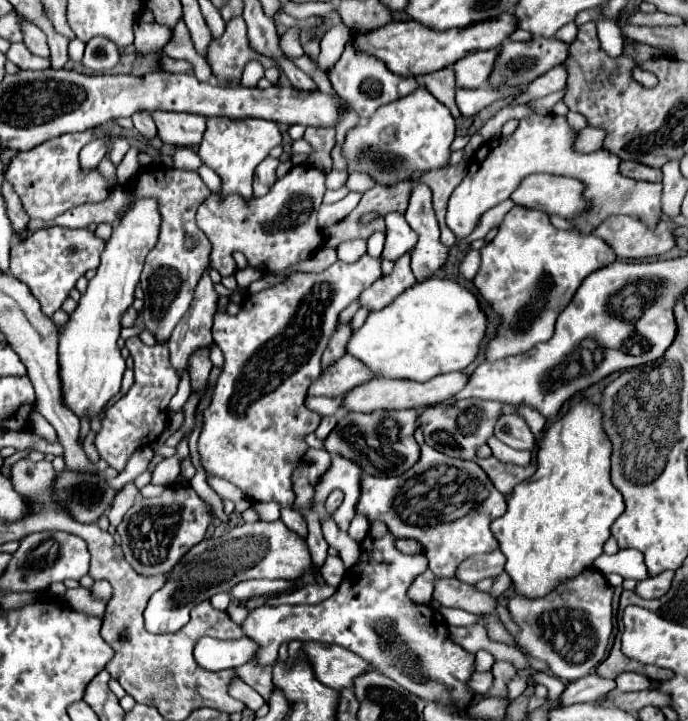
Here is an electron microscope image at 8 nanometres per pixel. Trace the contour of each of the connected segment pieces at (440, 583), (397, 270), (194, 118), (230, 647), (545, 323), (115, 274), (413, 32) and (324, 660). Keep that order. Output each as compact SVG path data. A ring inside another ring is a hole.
M436 577L432 597L444 607L466 609L474 615L488 615L488 613L494 613L494 609L496 609L494 597L490 597L486 593L478 593L474 589L474 585L462 583L454 577L450 577L450 579Z
M406 253L402 259L394 263L394 271L388 277L380 277L372 287L368 287L360 295L360 307L366 307L368 311L380 311L388 303L392 303L398 295L402 295L406 289L410 289L416 283L416 277L410 269L410 253Z
M152 111L152 119L158 127L158 137L164 143L172 143L178 147L196 147L202 141L206 129L206 117L192 113Z
M202 637L194 647L194 661L198 667L208 671L222 671L244 665L254 659L254 645L250 639L222 641Z
M512 207L504 217L498 235L482 247L482 265L474 285L488 299L496 313L502 315L502 327L490 341L486 359L498 361L508 355L528 351L540 341L548 341L562 309L570 303L580 283L594 271L614 263L614 249L596 235L560 231L542 211Z
M142 197L134 201L134 205L126 211L126 215L122 215L114 227L112 237L108 239L102 251L98 273L88 283L88 289L80 297L78 307L70 315L68 323L60 329L58 363L62 401L78 417L98 417L106 403L120 393L120 383L126 369L126 361L116 345L120 337L120 317L134 301L134 289L138 285L144 259L158 241L160 223L158 201L154 197Z
M502 13L500 19L488 19L486 23L478 23L474 27L446 29L446 31L436 31L416 21L396 21L396 23L378 27L368 35L358 37L354 43L358 49L382 59L390 71L400 73L404 77L410 77L410 75L418 77L430 71L450 67L454 61L466 57L468 53L500 47L504 39L508 39L516 31L516 27L518 27L518 19L514 13Z
M308 641L308 643L304 643L302 653L312 663L316 679L336 691L352 689L356 677L374 669L364 659L360 659L358 655L354 655L338 645Z

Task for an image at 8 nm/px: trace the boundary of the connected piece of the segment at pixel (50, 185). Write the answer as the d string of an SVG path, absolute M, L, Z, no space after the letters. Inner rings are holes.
M90 129L84 133L66 133L50 141L44 141L42 145L36 145L30 151L22 151L12 159L6 171L6 179L12 183L14 191L22 199L28 217L40 217L50 221L66 213L70 207L108 199L110 183L100 175L100 171L98 169L84 171L80 167L78 159L80 149L86 143L90 143L90 139L92 139Z

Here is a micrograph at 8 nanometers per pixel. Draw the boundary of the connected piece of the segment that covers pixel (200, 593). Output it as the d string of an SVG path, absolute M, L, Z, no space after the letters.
M282 521L244 523L244 525L234 527L232 531L224 533L220 539L204 539L202 543L194 545L184 555L184 559L174 567L174 571L168 573L166 585L150 597L148 607L144 611L146 629L150 633L174 633L174 631L178 631L180 627L184 627L188 623L190 611L200 601L206 601L206 599L210 599L212 595L216 595L220 591L230 591L230 587L234 587L240 581L248 581L248 579L286 579L286 581L294 581L294 579L300 579L304 575L310 575L312 571L316 571L316 567L312 563L306 539L296 535L294 531L290 531Z

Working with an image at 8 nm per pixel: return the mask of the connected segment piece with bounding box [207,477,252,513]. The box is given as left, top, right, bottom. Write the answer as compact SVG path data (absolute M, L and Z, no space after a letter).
M207 477L207 483L222 499L233 501L237 513L242 513L252 506L251 501L232 483L218 477Z

